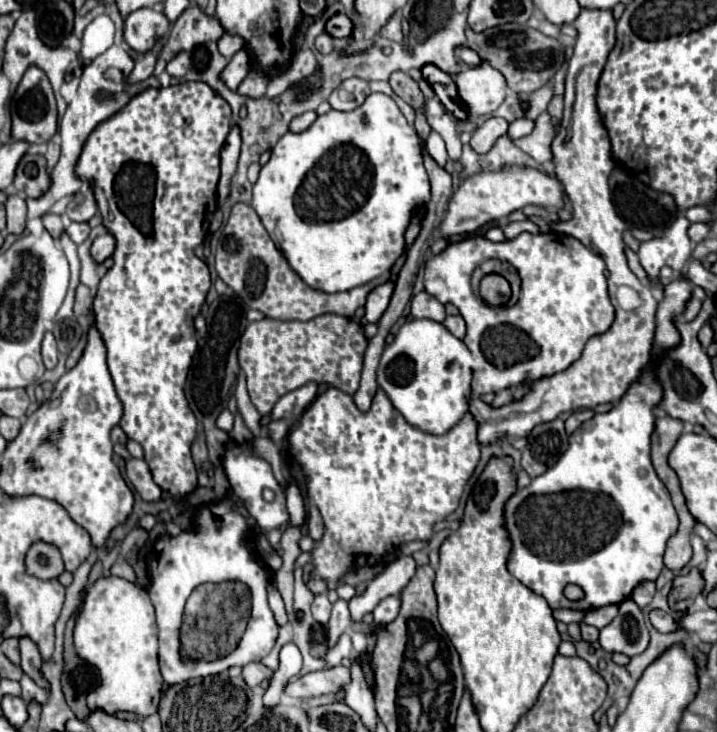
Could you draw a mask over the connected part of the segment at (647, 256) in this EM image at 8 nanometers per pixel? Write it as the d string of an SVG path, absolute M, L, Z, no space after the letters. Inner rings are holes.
M676 216L672 226L668 226L658 238L640 244L638 258L648 278L656 282L662 266L670 266L674 274L680 274L692 256L692 242L686 238L686 226L690 222L684 216Z

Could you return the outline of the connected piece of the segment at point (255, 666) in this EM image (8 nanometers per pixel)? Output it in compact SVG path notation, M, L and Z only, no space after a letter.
M252 662L252 664L246 664L244 668L242 668L242 678L244 678L244 682L250 686L250 688L254 688L254 686L258 686L264 678L272 678L272 670L268 670L266 666L262 666L260 662Z

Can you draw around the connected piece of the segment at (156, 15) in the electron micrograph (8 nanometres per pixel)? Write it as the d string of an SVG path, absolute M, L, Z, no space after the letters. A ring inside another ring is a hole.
M154 8L134 10L124 20L124 40L132 50L146 54L154 50L156 42L166 40L168 28L170 20L166 18L164 12Z

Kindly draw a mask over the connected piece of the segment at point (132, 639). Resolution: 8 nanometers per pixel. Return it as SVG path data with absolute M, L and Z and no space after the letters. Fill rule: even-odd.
M102 576L92 586L86 586L82 590L82 608L76 616L74 624L74 648L76 654L98 668L100 672L100 684L92 692L88 692L86 702L88 708L116 714L116 712L134 712L140 716L150 716L158 712L158 704L163 694L164 684L158 664L158 628L156 628L156 616L154 606L150 602L150 596L140 586L114 578L114 576Z

